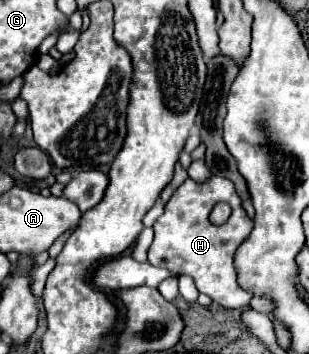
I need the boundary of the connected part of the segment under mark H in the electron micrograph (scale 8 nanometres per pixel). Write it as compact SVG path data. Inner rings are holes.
M211 176L205 182L195 182L187 178L171 196L165 206L163 216L155 222L155 238L149 246L149 262L153 266L167 268L173 276L191 276L201 294L211 296L217 304L225 308L249 306L253 294L239 286L235 268L235 250L251 234L253 220L245 214L241 198L235 192L231 180L223 176ZM217 202L227 202L231 206L231 216L223 226L209 222L209 214Z

